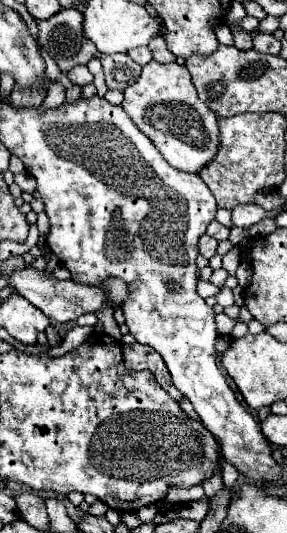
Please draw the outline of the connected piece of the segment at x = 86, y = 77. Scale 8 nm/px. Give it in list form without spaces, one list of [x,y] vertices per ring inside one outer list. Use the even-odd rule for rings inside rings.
[[[76,66],[76,68],[72,68],[66,76],[68,76],[68,78],[72,80],[72,84],[76,84],[76,86],[86,86],[86,84],[92,82],[92,74],[90,74],[90,70],[88,70],[86,66]]]

